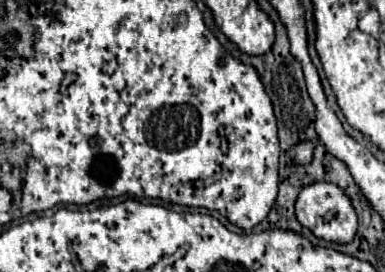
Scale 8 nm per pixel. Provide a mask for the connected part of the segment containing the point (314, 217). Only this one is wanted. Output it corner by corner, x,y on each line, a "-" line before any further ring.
319,181
319,183
311,183
311,185
303,187
297,197
295,213
297,213
297,219
301,221
301,225
309,227
313,231
313,235
317,235
325,241
349,243
357,231
357,213
351,205
351,199
335,183

